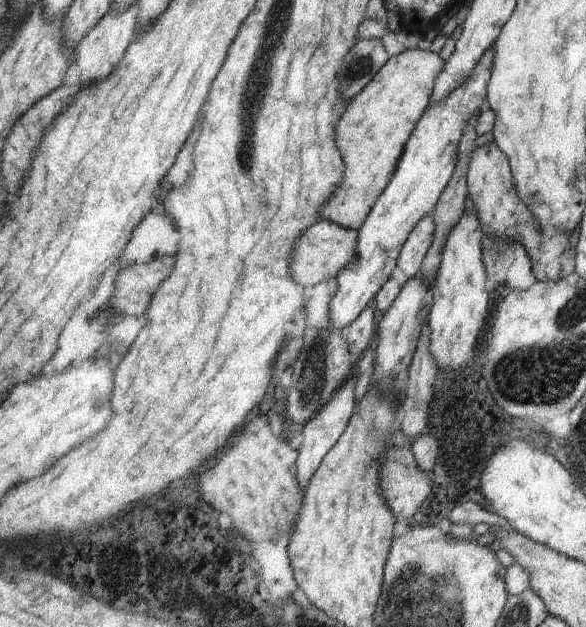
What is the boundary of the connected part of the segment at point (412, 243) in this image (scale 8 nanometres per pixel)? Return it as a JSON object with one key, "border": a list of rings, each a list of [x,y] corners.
{"border":[[[426,215],[408,234],[396,260],[396,267],[403,272],[407,280],[419,273],[422,260],[432,244],[433,233],[432,218]]]}

